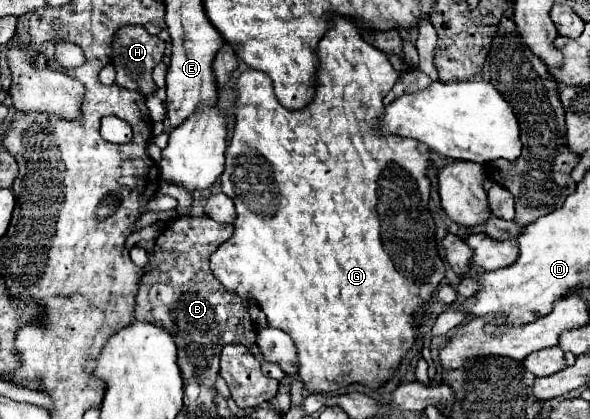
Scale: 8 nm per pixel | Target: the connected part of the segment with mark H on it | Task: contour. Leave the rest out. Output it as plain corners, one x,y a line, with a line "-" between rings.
141,26
121,28
113,40
113,66
117,68
117,84
123,88
141,92
143,96
155,94
157,86
151,78
151,72
163,60
163,54
165,54
165,42
159,36
151,36

